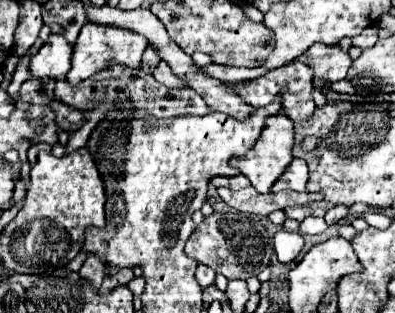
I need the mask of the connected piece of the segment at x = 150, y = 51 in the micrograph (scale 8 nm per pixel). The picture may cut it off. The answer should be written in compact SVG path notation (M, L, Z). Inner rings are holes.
M149 45L149 47L145 49L145 53L143 53L141 67L143 67L145 71L153 73L153 69L157 67L157 63L159 63L159 61L161 61L161 57L159 57L159 51L155 51L155 49L153 49L153 45Z

